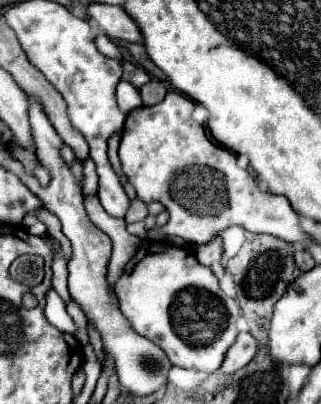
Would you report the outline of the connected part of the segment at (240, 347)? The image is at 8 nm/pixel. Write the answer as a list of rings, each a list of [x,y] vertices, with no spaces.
[[[240,332],[236,342],[228,348],[224,362],[220,366],[222,374],[234,374],[240,368],[244,368],[256,354],[256,340],[250,332]]]

